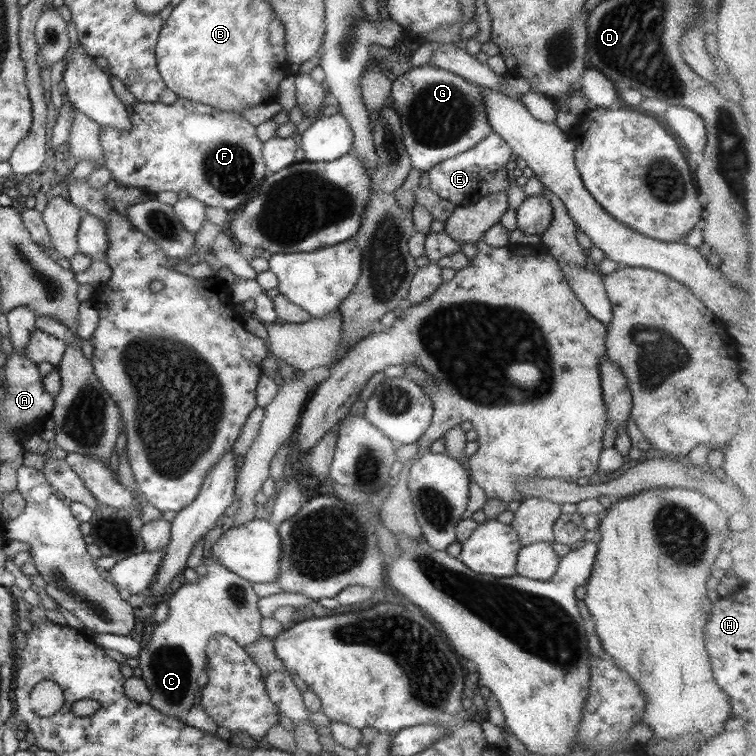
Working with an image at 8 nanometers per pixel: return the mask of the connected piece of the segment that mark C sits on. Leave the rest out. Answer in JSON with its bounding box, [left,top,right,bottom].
[136,557,262,717]

